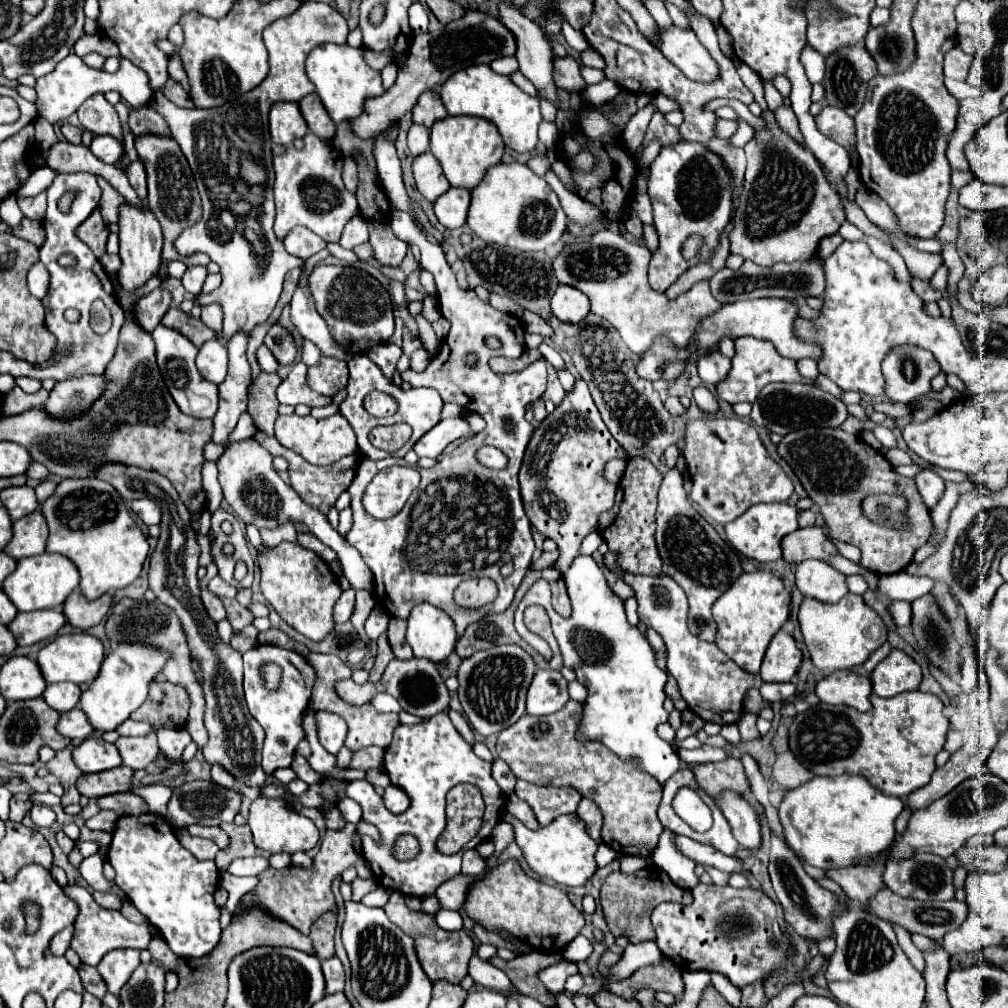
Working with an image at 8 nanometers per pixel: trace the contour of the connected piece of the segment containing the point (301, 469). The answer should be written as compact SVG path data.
M258 431L258 433L254 435L254 439L258 439L258 443L260 443L262 447L266 447L272 455L280 455L280 457L284 457L284 459L288 461L288 465L290 465L288 475L290 475L290 485L292 485L292 489L300 495L300 499L302 499L304 503L308 503L310 507L318 509L318 511L324 513L324 515L330 511L330 507L334 507L334 503L336 503L336 499L340 497L340 493L344 493L344 491L350 487L350 483L352 483L352 479L354 479L354 473L356 473L356 467L358 467L358 463L362 461L362 453L356 451L354 455L344 457L342 461L338 461L338 463L334 463L334 465L328 465L328 467L318 467L318 465L316 465L316 467L314 467L314 465L310 465L310 463L300 455L290 451L290 449L284 449L284 447L276 441L276 437L266 435L264 431Z

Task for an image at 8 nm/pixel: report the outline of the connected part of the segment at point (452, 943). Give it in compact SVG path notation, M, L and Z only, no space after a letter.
M398 891L390 893L388 903L384 905L384 911L388 915L388 919L392 923L396 923L398 927L402 927L406 933L410 933L410 937L414 937L416 941L416 949L418 949L418 959L422 963L424 973L430 977L430 981L436 979L448 979L450 983L460 983L466 975L468 975L468 961L474 953L474 943L470 941L470 933L460 929L460 931L444 931L440 927L436 927L434 921L434 913L418 913L418 911L410 911L404 903L404 895Z

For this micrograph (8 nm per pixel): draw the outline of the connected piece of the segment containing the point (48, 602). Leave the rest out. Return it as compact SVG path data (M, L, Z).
M42 553L36 557L24 557L18 561L18 569L6 577L4 591L18 611L36 611L36 609L60 609L66 597L78 587L80 575L76 565L64 557L54 553Z

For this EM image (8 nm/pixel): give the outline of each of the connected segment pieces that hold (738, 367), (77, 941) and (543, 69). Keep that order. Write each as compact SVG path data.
M742 337L738 339L738 353L732 357L732 369L726 375L724 381L720 381L716 385L716 391L720 391L720 399L728 401L730 405L738 403L738 401L748 401L752 403L756 399L756 395L760 393L762 387L766 387L768 383L774 381L802 381L802 383L814 383L810 379L804 379L798 369L796 369L796 361L784 359L774 345L770 345L768 341L758 341L754 337Z
M68 885L64 889L64 893L78 903L78 917L74 921L76 931L74 931L74 939L72 939L72 949L78 953L82 963L98 965L98 961L112 949L134 947L134 949L142 951L150 943L150 929L148 929L148 925L136 925L136 923L124 919L124 915L120 911L108 911L108 909L100 907L84 887Z
M498 3L498 11L500 11L500 17L498 19L502 21L502 25L506 29L510 29L510 33L516 39L516 55L514 57L520 63L520 71L534 83L534 87L538 89L538 95L542 95L550 103L554 103L558 87L556 87L556 83L552 79L552 57L554 57L552 55L552 45L544 39L538 23L530 21L528 17L524 17L514 5L510 5L510 3Z

